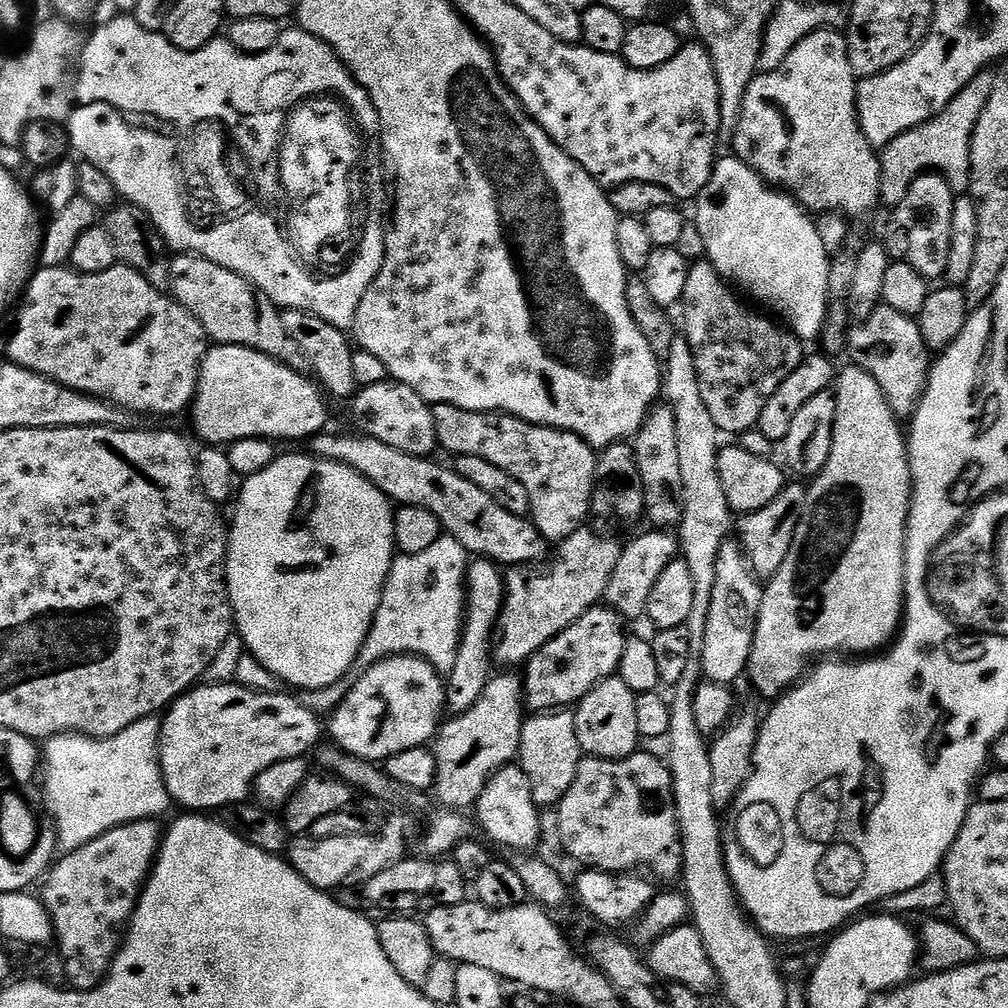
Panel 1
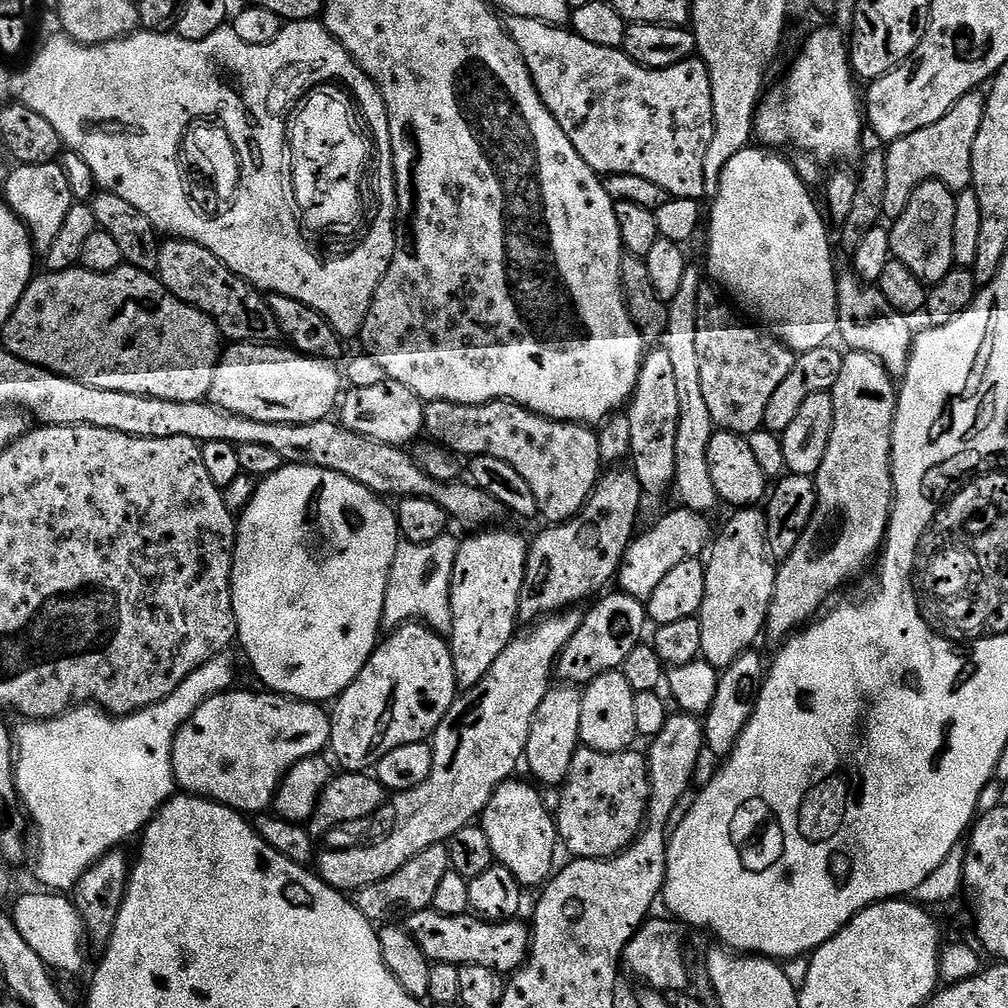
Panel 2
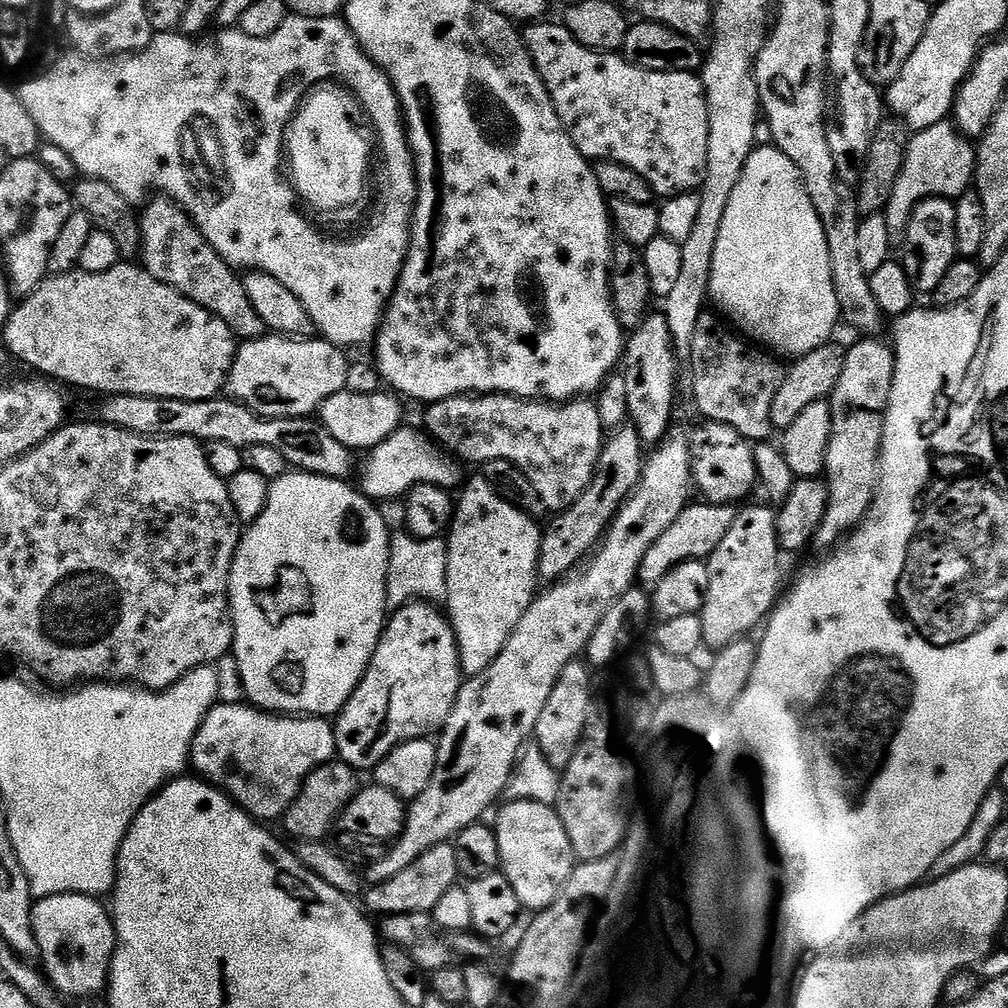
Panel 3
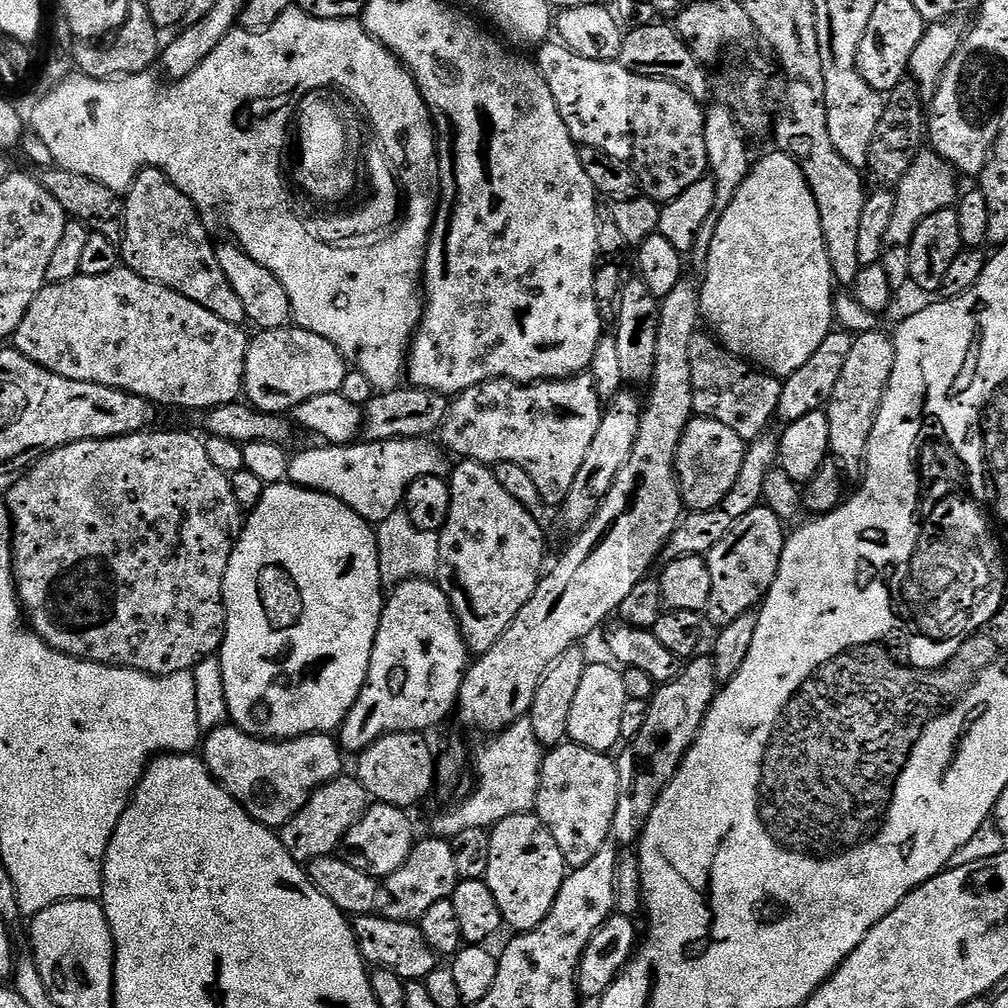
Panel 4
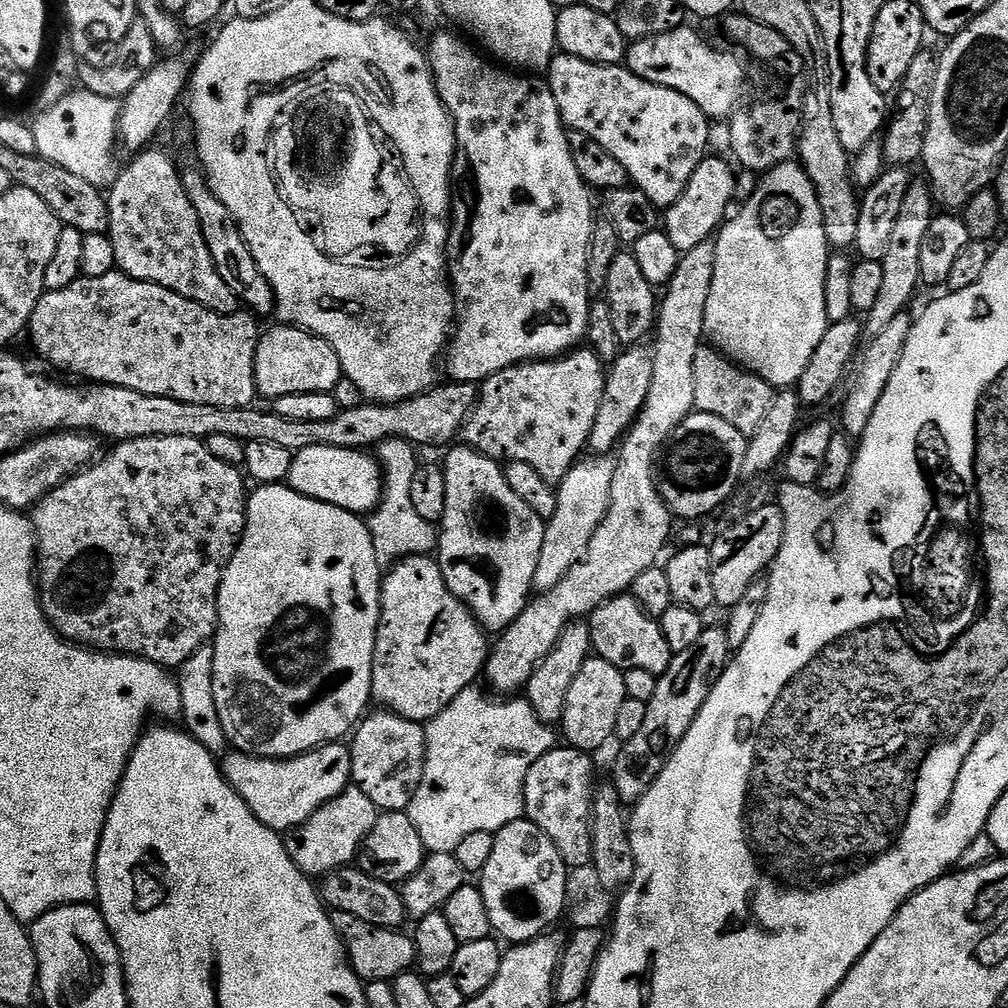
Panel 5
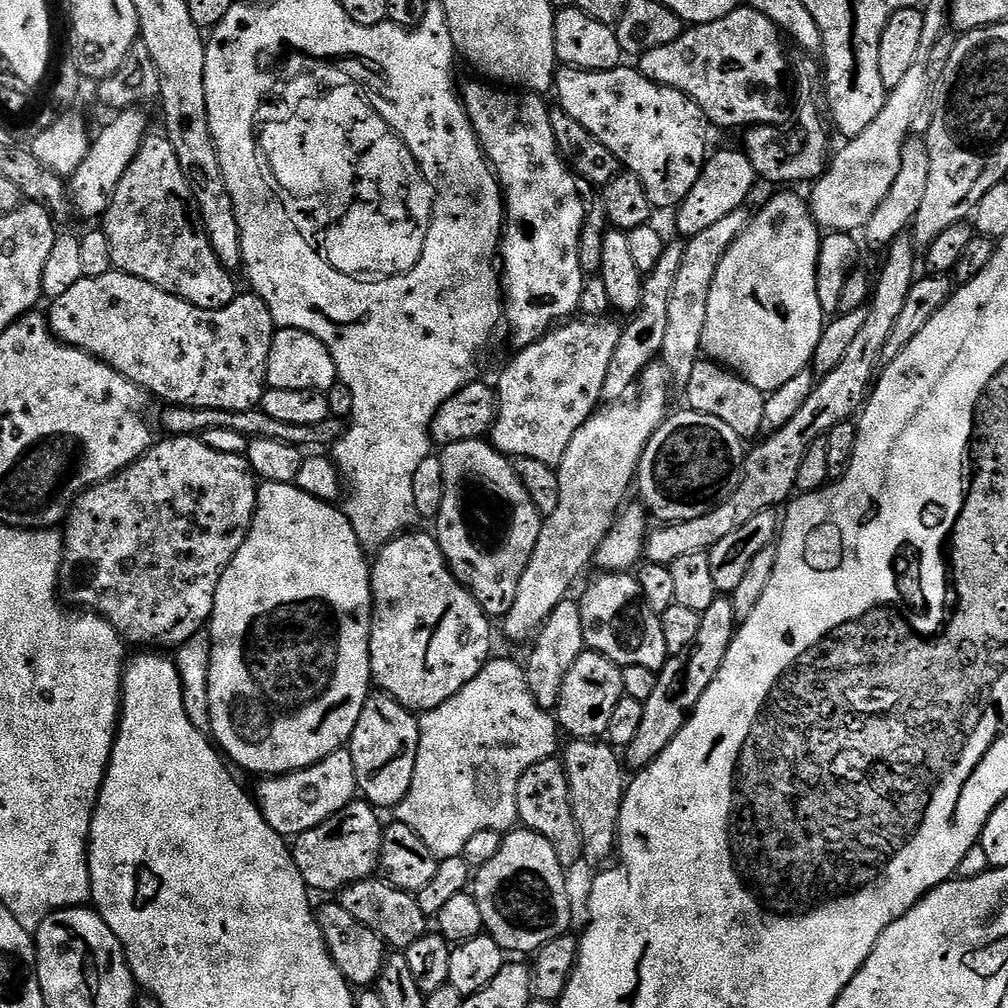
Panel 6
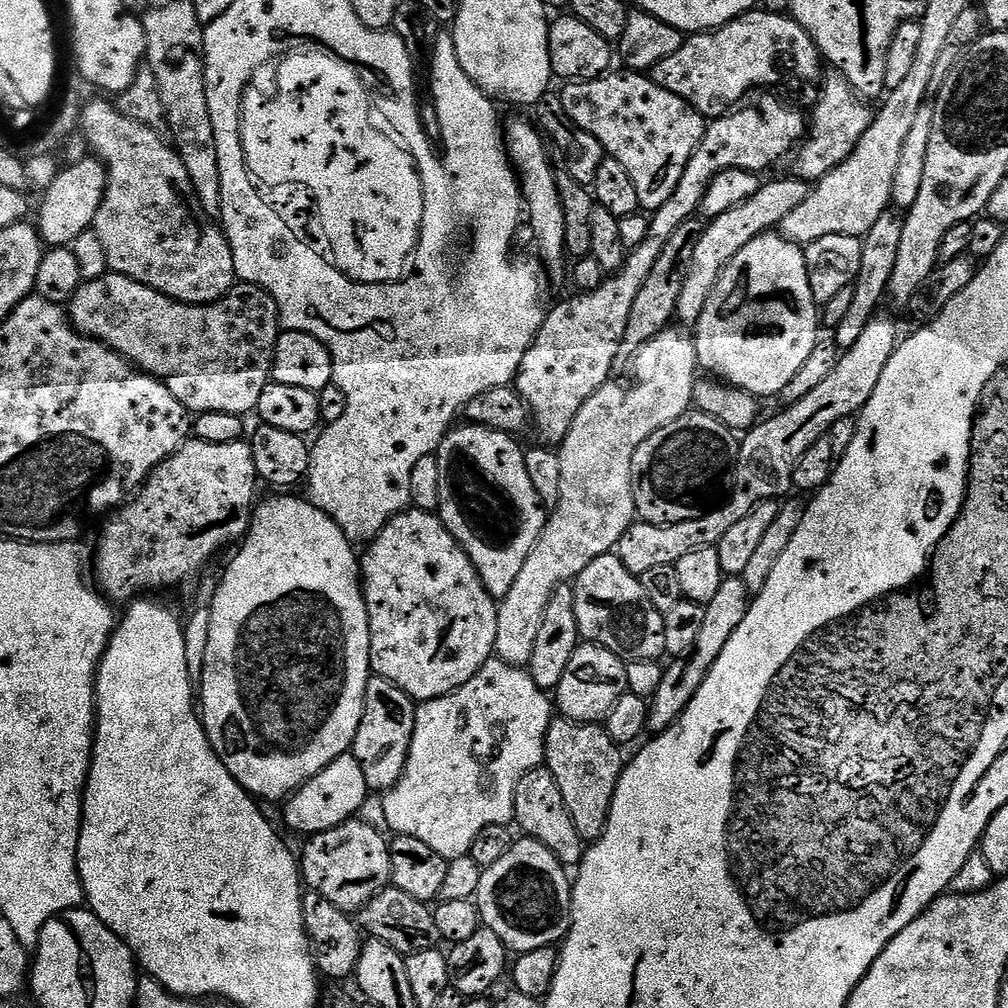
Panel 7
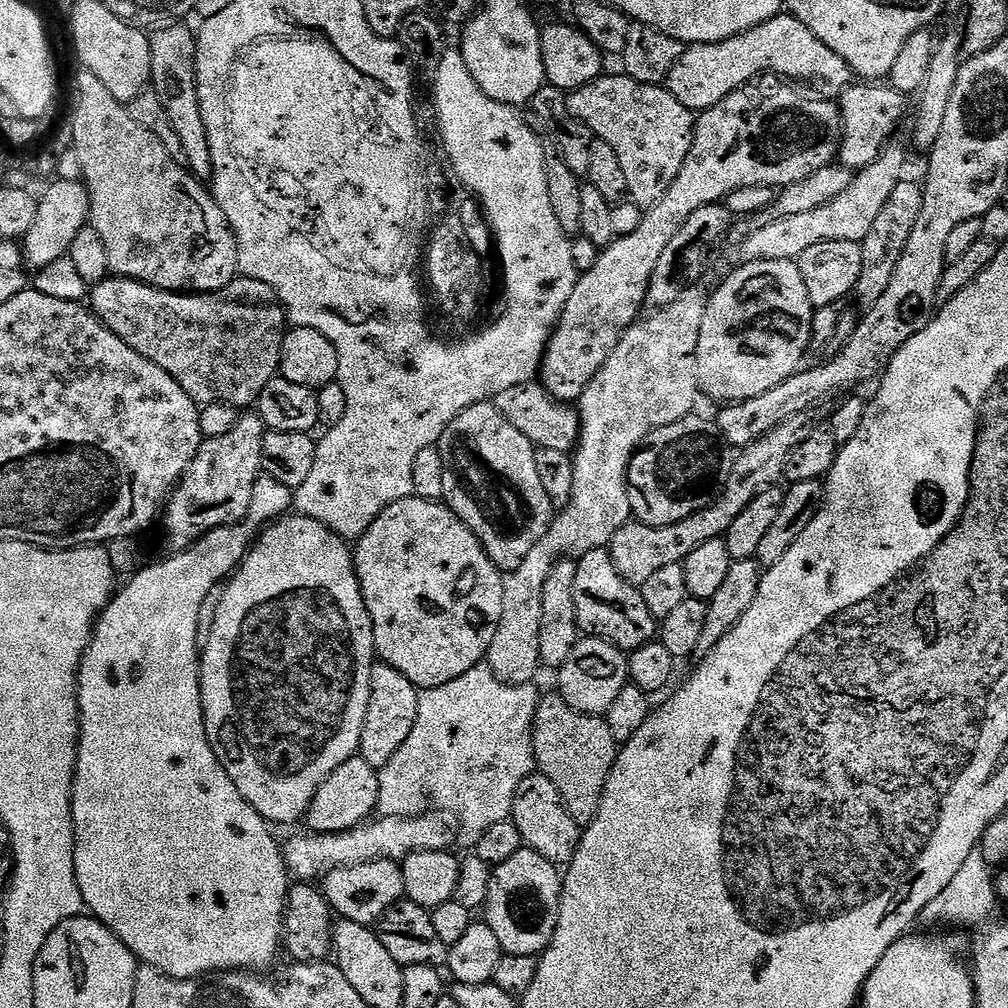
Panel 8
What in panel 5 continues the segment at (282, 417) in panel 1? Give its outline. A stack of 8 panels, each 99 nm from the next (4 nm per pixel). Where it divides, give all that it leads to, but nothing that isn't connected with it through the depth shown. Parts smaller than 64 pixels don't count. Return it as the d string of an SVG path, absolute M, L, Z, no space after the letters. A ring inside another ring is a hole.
M275 326L261 335L256 351L256 390L269 401L286 394L310 394L332 392L342 375L338 354L325 340L318 338L305 328Z

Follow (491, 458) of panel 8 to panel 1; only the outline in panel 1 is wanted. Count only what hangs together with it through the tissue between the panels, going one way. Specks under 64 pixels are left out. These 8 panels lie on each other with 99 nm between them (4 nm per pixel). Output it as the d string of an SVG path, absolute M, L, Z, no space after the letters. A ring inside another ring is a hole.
M476 558L469 563L464 631L460 634L458 658L454 658L454 666L446 676L446 708L449 713L468 712L470 706L482 698L482 690L486 690L488 681L494 675L492 632L496 629L496 619L504 605L504 589L504 572L492 561Z

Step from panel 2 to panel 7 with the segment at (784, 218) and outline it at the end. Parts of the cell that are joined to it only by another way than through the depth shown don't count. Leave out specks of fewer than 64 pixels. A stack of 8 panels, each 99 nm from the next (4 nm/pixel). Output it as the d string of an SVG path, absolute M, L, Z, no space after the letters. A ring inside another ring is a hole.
M773 230L763 232L754 238L754 242L742 246L742 250L734 254L718 278L710 294L710 302L706 302L706 310L702 310L694 325L696 362L703 371L704 368L708 371L705 373L757 398L776 398L790 378L802 370L802 362L806 362L818 339L818 305L811 293L804 251L801 245Z

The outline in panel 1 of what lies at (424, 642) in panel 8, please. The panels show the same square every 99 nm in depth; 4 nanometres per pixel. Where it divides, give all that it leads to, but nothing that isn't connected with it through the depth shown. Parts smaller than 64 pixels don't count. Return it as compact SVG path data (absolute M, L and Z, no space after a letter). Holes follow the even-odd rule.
M391 656L377 664L365 667L353 688L344 693L344 700L331 713L331 743L343 752L349 752L363 760L383 762L402 750L425 747L435 737L446 716L446 680L436 667L420 656Z

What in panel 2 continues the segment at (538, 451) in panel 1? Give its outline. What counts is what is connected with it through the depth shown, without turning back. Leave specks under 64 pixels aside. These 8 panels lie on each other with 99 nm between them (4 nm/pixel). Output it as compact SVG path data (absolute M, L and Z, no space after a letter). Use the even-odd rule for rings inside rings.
M495 400L489 404L427 401L424 432L429 441L437 442L461 458L493 456L514 466L514 470L526 478L530 490L534 490L538 513L548 519L549 525L565 524L578 515L602 475L598 435L591 427L548 420L509 400Z

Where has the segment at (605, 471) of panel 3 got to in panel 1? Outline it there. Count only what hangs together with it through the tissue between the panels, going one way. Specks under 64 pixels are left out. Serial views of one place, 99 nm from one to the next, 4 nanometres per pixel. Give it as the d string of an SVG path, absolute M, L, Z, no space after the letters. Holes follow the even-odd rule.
M581 526L577 532L559 541L560 557L549 568L512 566L504 572L504 605L496 619L496 629L492 632L492 655L497 665L527 664L538 649L546 646L546 642L562 634L562 630L574 626L574 622L578 622L582 614L586 614L604 600L604 591L610 582L610 574L614 574L614 566L618 566L622 544L614 537L603 536L602 533L588 527Z

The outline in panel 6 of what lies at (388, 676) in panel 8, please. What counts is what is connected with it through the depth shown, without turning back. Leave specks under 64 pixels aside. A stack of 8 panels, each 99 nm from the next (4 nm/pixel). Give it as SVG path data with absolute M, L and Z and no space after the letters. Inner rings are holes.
M376 690L369 695L362 706L362 714L358 714L358 726L354 726L354 734L349 738L346 751L352 755L356 787L359 795L377 810L394 810L406 798L410 790L410 782L414 782L414 762L418 762L418 742L420 741L420 722L417 713L404 708L390 694Z

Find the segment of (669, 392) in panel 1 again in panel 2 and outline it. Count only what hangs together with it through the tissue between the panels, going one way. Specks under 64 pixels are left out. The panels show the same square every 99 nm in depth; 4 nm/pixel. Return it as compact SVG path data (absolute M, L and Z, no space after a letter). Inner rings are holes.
M689 266L682 277L682 286L678 294L667 301L668 321L662 347L670 354L674 375L678 382L678 458L674 462L675 495L680 495L679 503L691 512L712 514L721 498L714 490L714 481L710 479L710 464L706 462L706 450L714 431L710 418L710 409L706 407L706 398L702 394L702 378L698 363L698 294L702 287L700 272L696 266Z

